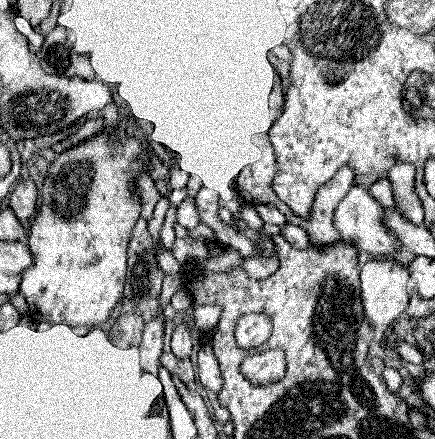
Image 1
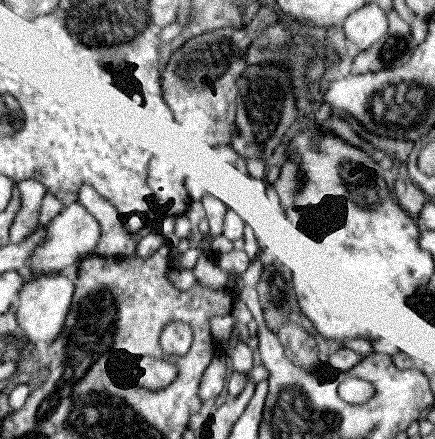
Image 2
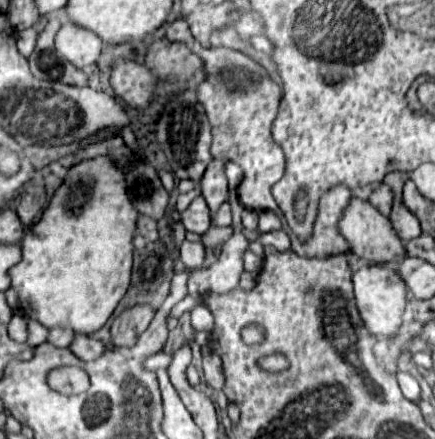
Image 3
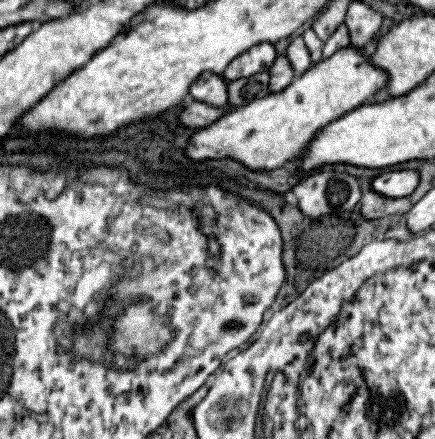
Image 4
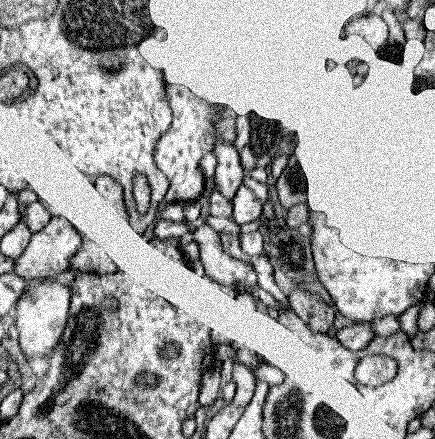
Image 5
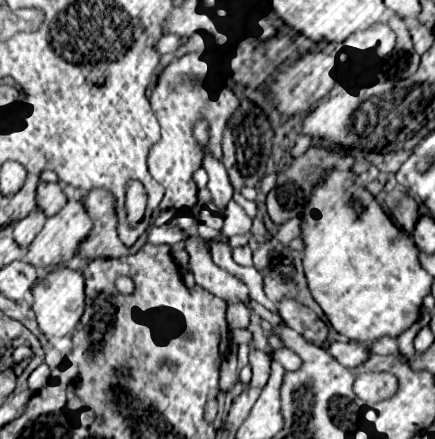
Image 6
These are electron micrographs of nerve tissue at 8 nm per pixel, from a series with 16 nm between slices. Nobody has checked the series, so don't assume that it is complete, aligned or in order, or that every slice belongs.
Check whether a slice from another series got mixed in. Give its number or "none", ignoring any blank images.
4

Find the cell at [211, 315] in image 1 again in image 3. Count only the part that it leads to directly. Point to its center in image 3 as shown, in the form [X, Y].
[199, 315]

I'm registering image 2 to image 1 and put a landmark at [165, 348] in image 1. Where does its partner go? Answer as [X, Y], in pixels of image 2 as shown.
[258, 361]

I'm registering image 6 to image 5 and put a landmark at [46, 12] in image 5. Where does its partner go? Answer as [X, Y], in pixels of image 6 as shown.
[33, 27]

